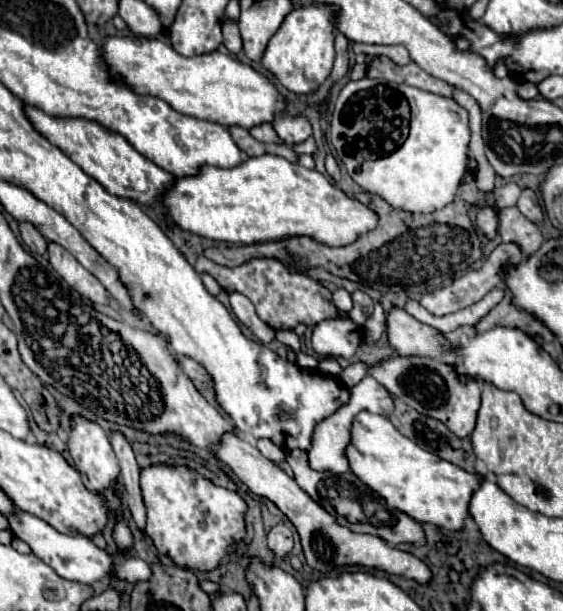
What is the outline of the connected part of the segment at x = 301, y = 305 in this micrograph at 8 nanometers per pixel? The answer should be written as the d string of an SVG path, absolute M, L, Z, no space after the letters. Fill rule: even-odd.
M198 257L194 267L198 273L204 273L204 271L210 273L224 291L238 291L238 293L246 295L254 303L258 317L272 329L294 329L298 323L306 323L312 327L324 319L336 317L336 315L344 317L344 313L336 311L336 307L332 303L332 295L322 283L314 281L306 273L290 273L288 267L278 259L264 259L264 257L250 259L248 263L244 263L240 267L228 269L228 267L208 261L206 257Z

